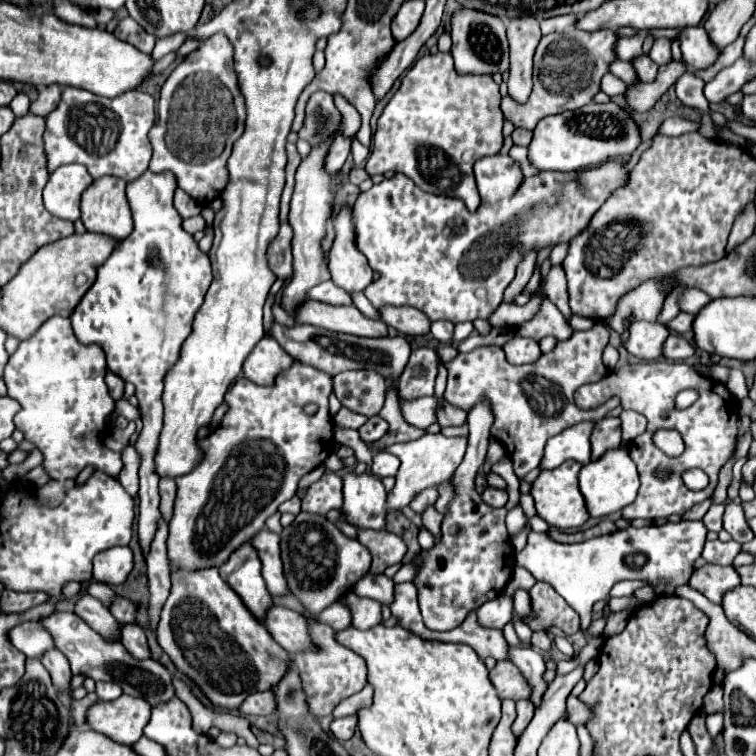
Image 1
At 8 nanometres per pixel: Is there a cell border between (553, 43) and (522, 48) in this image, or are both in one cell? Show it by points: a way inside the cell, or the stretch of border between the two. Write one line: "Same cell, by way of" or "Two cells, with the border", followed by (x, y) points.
Two cells, with the border (508, 95), (510, 95), (514, 100), (517, 100), (519, 103), (524, 103), (529, 98), (533, 86), (533, 57), (543, 35)

